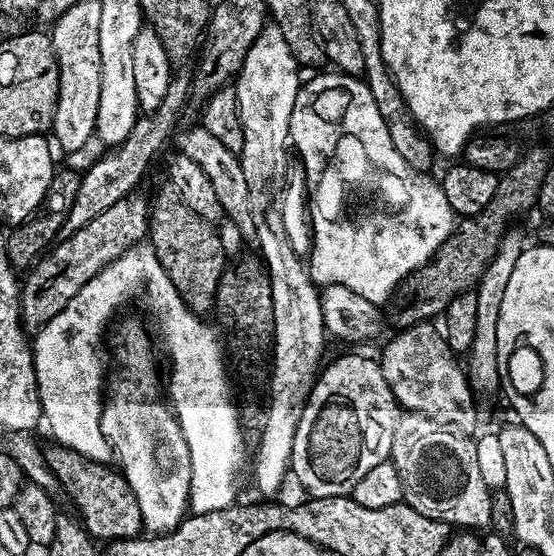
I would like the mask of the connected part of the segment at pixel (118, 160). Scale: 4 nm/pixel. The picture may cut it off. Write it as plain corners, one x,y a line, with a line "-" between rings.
177,69
171,75
164,99
157,108
138,118
121,145
103,153
92,165
87,166
81,175
82,183
78,189
79,194
66,214
64,230
67,235
72,235
81,226
86,226
88,220
92,220
98,214
103,214
110,205
127,197
137,187
134,185
143,178
151,160
155,158
168,138
171,139
174,132
172,128
175,126
187,98
189,100
191,97
192,91
193,73
189,69
187,71

